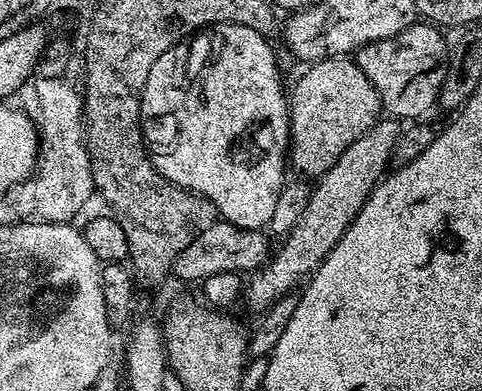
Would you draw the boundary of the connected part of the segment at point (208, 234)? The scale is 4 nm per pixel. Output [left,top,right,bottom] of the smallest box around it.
[172,220,272,283]

